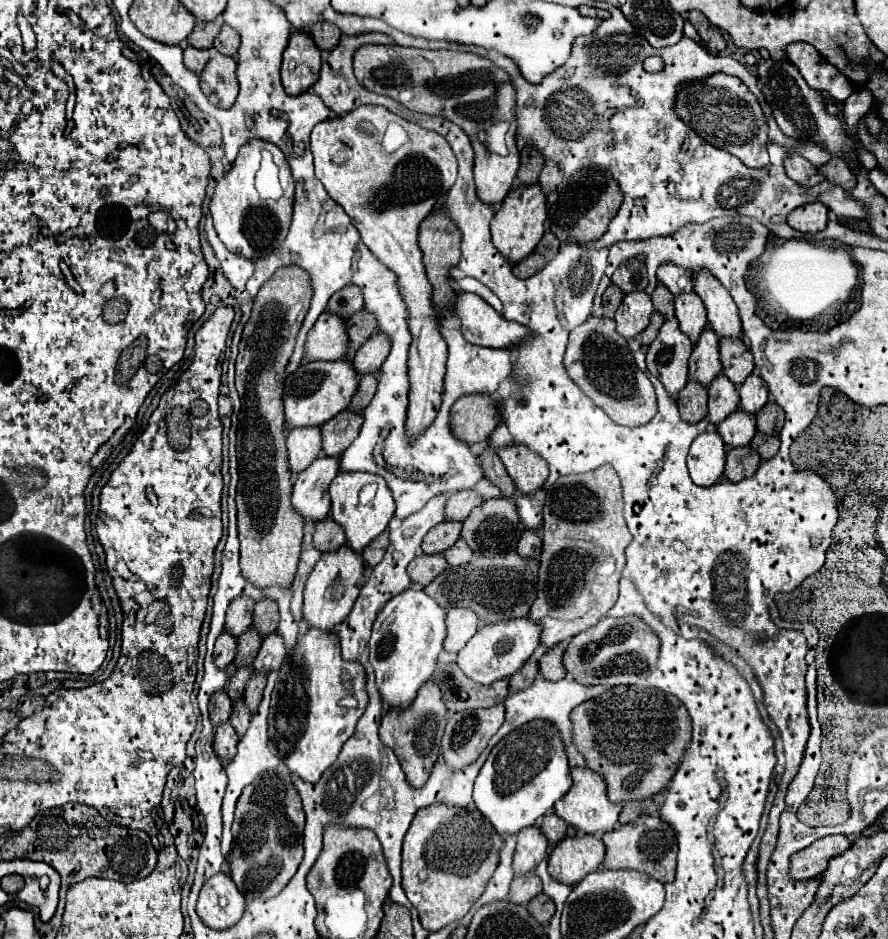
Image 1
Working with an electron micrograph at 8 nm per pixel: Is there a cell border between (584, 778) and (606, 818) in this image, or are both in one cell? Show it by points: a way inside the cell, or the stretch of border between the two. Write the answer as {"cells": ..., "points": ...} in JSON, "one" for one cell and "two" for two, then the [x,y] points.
{"cells":"one","points":[[590,798]]}

